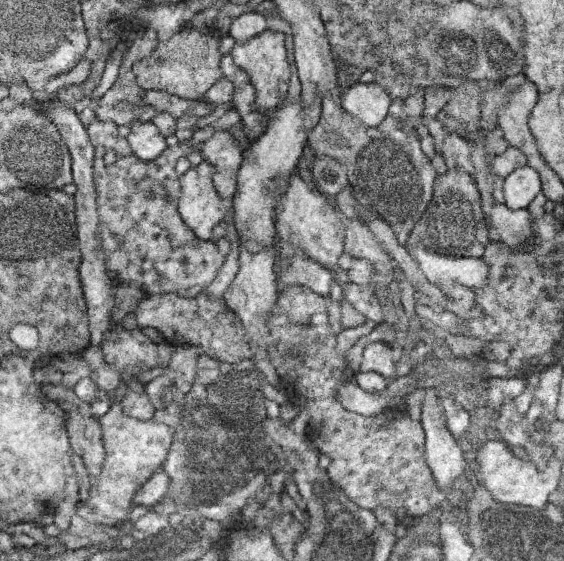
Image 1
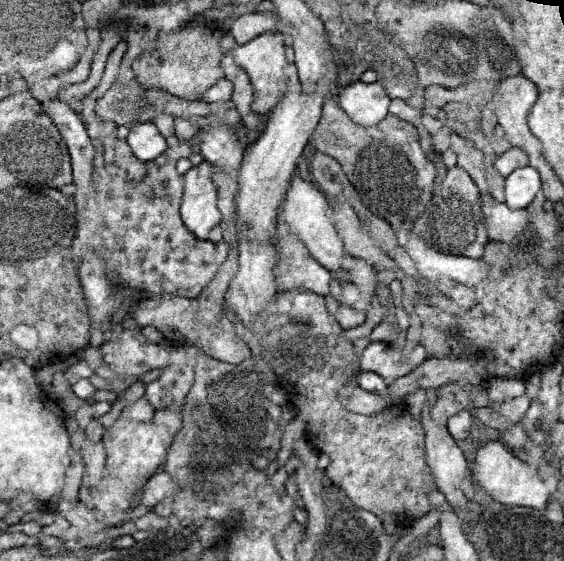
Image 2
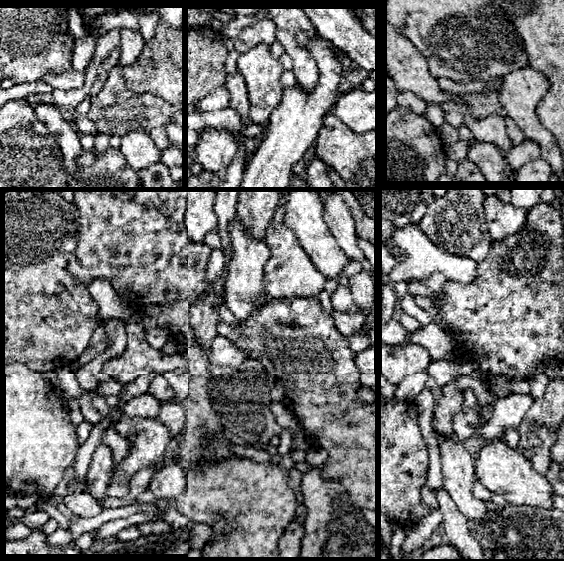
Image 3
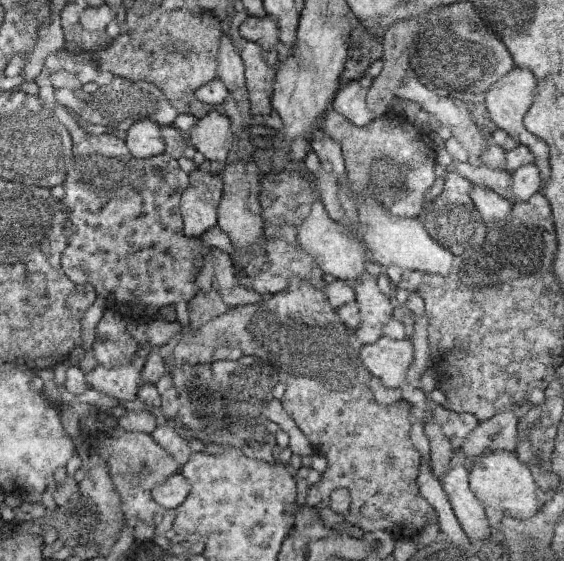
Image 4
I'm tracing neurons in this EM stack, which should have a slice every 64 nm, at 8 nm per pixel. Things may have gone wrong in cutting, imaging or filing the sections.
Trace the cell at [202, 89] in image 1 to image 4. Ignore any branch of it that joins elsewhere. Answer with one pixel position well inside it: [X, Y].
[177, 51]

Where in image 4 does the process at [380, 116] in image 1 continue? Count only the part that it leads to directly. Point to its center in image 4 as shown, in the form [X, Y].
[351, 102]

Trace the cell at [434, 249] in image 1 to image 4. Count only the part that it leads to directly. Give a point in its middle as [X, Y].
[454, 221]

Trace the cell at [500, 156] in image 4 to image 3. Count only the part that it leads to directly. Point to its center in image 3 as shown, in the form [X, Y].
[492, 129]

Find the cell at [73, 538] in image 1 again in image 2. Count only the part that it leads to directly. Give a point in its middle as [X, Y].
[88, 541]

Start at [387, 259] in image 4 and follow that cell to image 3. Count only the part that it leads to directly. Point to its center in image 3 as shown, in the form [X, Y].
[424, 258]

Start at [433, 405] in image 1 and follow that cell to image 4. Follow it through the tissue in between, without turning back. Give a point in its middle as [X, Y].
[469, 510]

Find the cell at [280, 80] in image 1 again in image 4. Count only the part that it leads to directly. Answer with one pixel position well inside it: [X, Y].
[259, 75]

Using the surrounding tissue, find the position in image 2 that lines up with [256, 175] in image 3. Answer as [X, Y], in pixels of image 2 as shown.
[257, 166]

